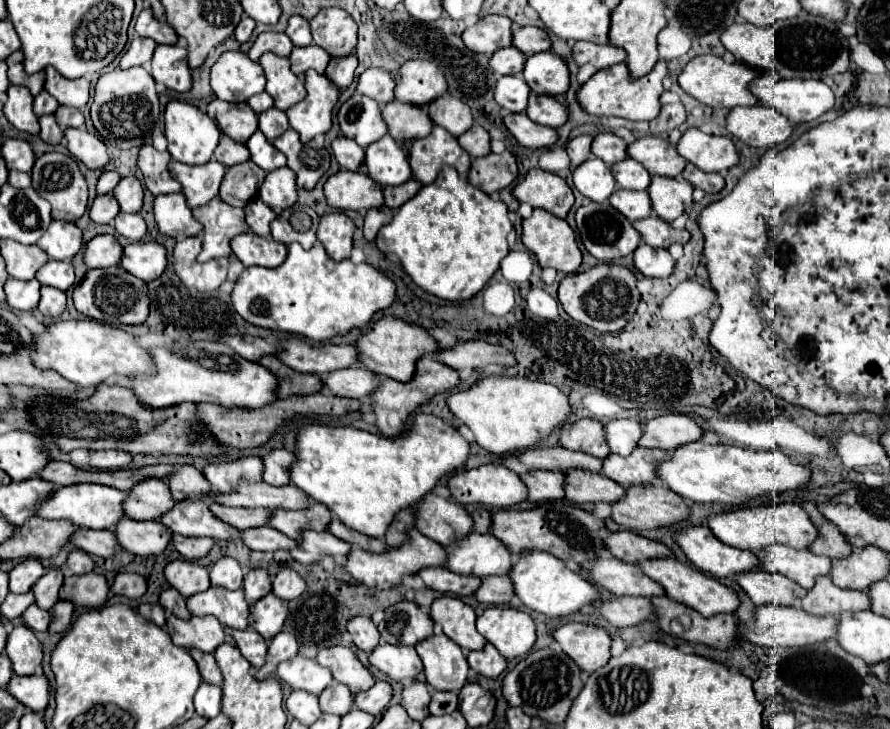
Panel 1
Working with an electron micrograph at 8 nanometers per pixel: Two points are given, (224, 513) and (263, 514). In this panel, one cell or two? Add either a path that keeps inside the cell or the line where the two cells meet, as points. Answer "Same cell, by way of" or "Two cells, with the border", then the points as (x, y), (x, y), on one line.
Same cell, by way of (244, 520)

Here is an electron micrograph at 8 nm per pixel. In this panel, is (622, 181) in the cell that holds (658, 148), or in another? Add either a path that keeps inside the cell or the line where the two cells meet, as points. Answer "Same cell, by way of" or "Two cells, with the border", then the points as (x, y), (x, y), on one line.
Two cells, with the border (628, 158), (635, 159), (635, 161), (641, 163), (652, 176)

